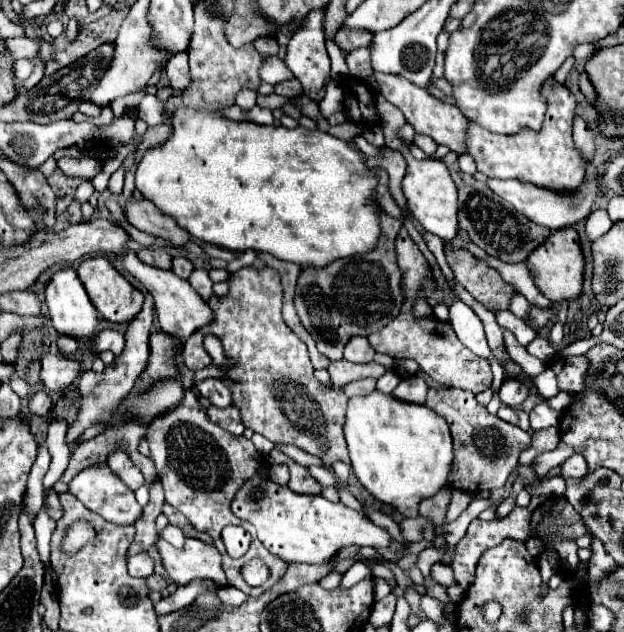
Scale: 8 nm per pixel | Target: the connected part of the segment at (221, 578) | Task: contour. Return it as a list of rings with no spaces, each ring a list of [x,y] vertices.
[[[162,537],[156,539],[156,547],[162,557],[162,565],[170,579],[178,585],[186,585],[196,577],[210,579],[218,585],[226,585],[226,575],[222,571],[222,557],[216,547],[202,543],[200,539],[186,537],[182,549],[176,549]]]

